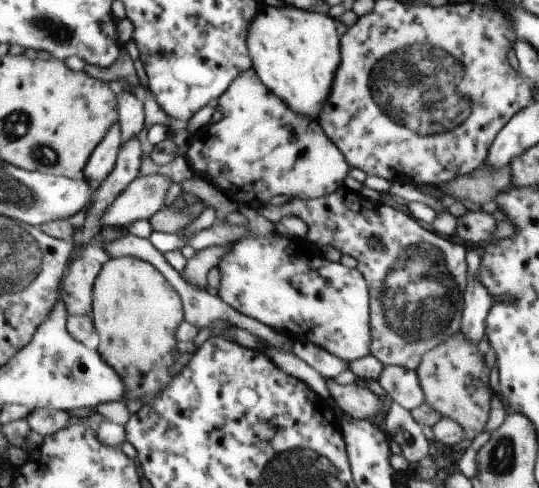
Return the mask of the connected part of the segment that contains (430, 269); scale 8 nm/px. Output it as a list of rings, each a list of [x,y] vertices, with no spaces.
[[[341,186],[333,194],[318,199],[291,198],[279,206],[269,203],[258,205],[257,211],[273,223],[281,222],[287,216],[298,216],[309,226],[308,241],[317,246],[333,246],[341,254],[353,256],[358,262],[357,268],[370,281],[371,324],[374,330],[374,350],[371,354],[384,366],[416,370],[427,351],[461,330],[465,310],[463,294],[467,288],[468,246],[464,242],[456,244],[441,238],[440,234],[429,232],[416,218],[397,210],[397,206],[373,202],[369,198],[361,200],[361,195],[357,191],[345,192],[345,186]]]

